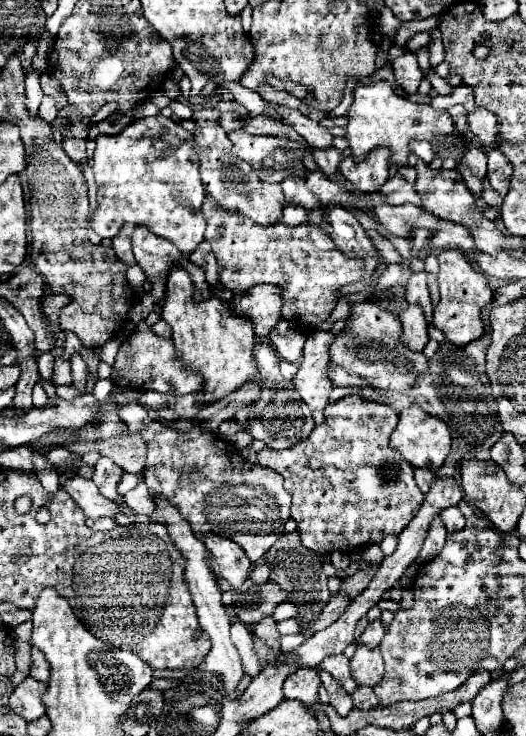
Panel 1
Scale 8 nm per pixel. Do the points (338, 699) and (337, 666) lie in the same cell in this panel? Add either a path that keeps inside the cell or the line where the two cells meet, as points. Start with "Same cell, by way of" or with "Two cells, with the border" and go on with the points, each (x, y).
Two cells, with the border (319, 671), (330, 673), (330, 676), (333, 676), (334, 680), (337, 680), (337, 683), (351, 696)

